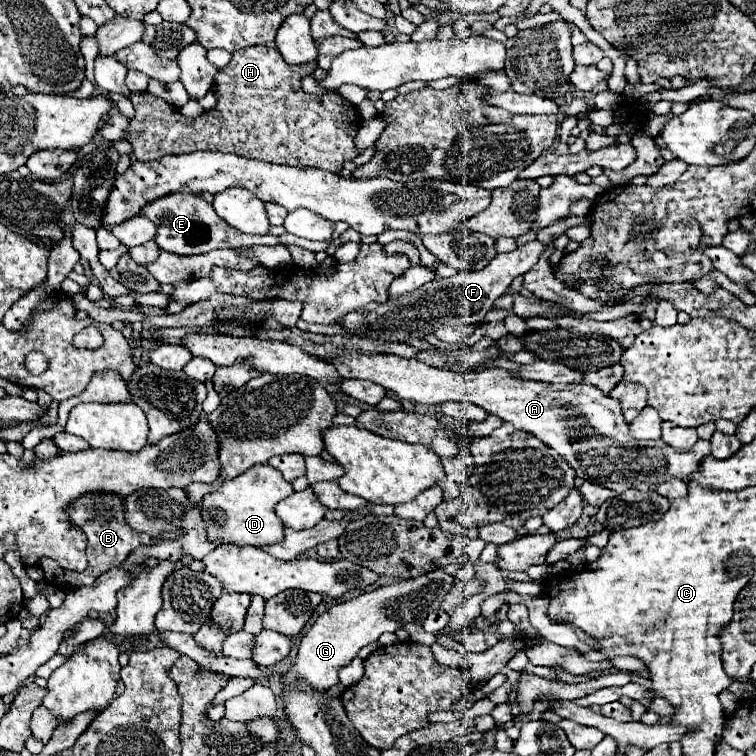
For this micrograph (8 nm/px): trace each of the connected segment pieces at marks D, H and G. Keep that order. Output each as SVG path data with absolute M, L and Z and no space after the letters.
M268 463L254 465L236 479L224 481L218 489L202 497L202 517L208 525L208 535L222 543L234 545L268 545L282 541L284 523L274 513L274 505L292 493L292 485L284 481L282 473Z
M256 45L248 49L240 49L232 53L232 59L226 67L216 73L216 107L200 115L198 119L188 119L176 107L168 107L160 99L146 93L132 93L130 101L136 109L134 119L128 125L126 139L132 143L134 153L140 161L160 159L170 153L190 153L190 151L224 151L234 153L248 159L278 163L278 165L296 165L296 167L318 167L332 173L338 173L344 161L354 159L358 155L354 147L354 137L362 125L362 119L354 105L350 105L342 95L322 93L310 95L304 93L300 81L304 75L316 69L314 63L306 65L288 65L278 49L270 49L266 45Z
M436 569L416 579L406 579L406 581L386 585L386 587L378 587L346 603L332 605L330 611L320 615L318 621L312 625L312 629L302 637L296 663L282 677L282 681L284 683L302 681L302 683L312 685L314 689L336 687L340 685L338 671L350 665L350 661L358 655L362 647L378 641L378 637L386 631L394 633L398 627L406 627L412 641L432 645L436 637L426 633L422 629L422 623L428 617L428 613L440 609L440 603L444 595L450 591L452 583L454 583L452 575L444 573L442 569Z

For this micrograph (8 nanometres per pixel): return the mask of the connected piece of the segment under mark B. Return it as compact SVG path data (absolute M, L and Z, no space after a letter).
M102 491L84 493L68 505L66 513L72 519L72 523L78 525L88 537L88 567L82 573L72 573L72 571L62 569L54 559L42 557L40 559L40 569L44 571L44 581L50 583L50 585L56 585L56 589L70 591L74 587L92 585L102 573L106 573L112 567L118 567L128 557L128 553L132 549L136 549L140 545L148 545L152 541L150 535L138 533L126 523L124 497L120 497L116 493L102 493Z

